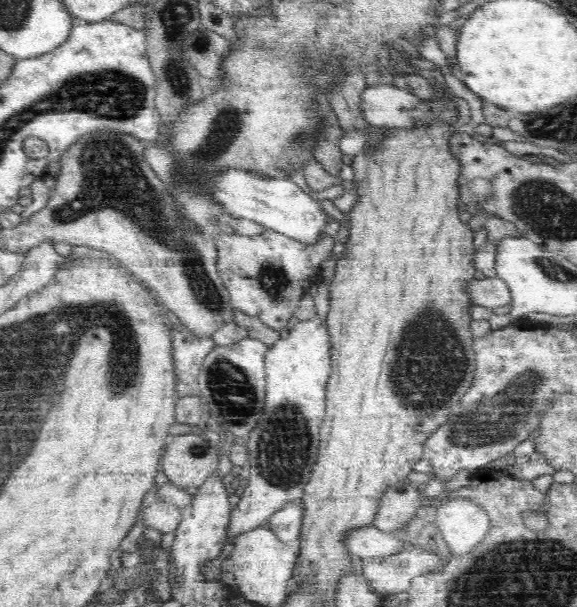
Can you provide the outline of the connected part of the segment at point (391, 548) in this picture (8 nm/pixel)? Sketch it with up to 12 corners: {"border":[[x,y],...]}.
{"border":[[375,527],[347,533],[348,552],[386,558],[411,544]]}

